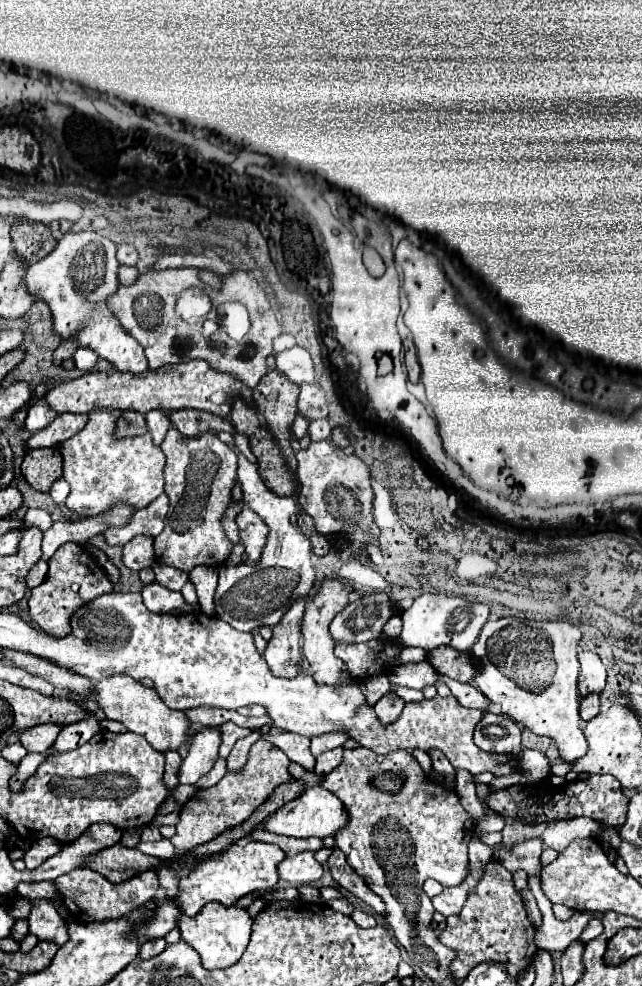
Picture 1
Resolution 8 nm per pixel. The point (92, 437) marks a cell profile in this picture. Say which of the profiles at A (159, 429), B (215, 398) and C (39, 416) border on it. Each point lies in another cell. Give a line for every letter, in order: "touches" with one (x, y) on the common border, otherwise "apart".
A: touches (153, 440)
B: touches (98, 409)
C: apart

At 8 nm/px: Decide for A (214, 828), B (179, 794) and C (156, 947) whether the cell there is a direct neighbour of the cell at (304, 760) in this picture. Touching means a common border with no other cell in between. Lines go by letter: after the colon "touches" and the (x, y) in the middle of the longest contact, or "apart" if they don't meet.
A: touches (278, 746)
B: apart
C: apart

